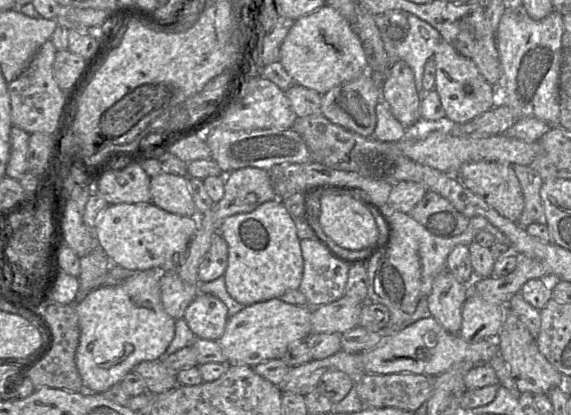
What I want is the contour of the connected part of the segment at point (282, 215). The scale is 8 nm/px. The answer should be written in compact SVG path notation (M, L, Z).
M279 199L267 201L249 213L236 214L223 220L219 233L228 245L228 264L223 274L228 294L245 307L279 298L286 292L299 289L303 274L300 239L290 214Z

